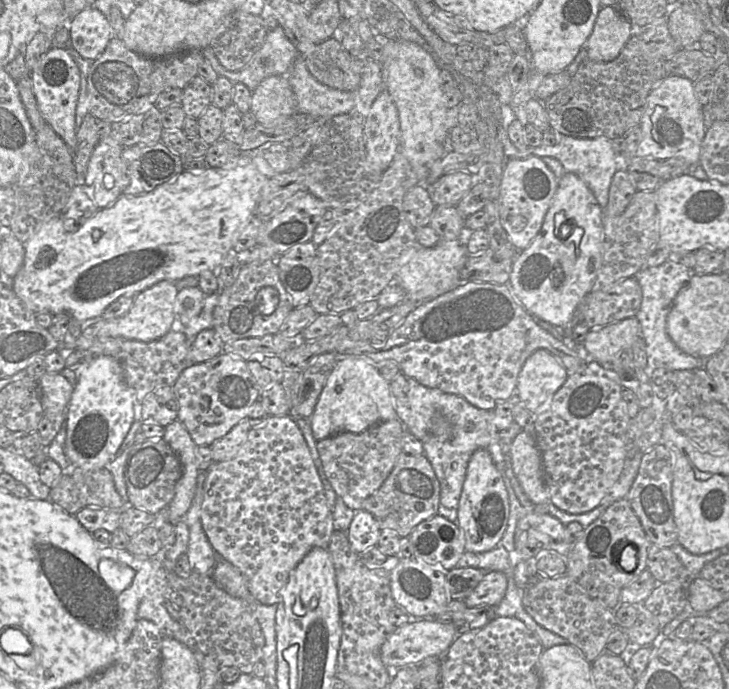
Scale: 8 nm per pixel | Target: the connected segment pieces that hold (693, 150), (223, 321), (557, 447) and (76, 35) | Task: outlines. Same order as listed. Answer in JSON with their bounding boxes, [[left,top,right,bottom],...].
[[635,75,706,167],[211,260,293,343],[533,361,631,514],[67,6,115,61]]

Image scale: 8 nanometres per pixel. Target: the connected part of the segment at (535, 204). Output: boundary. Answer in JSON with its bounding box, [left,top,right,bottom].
[498,156,559,250]

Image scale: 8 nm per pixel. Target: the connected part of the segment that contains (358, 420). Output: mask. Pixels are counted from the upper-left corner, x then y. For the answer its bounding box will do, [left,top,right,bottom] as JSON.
[309,356,396,441]

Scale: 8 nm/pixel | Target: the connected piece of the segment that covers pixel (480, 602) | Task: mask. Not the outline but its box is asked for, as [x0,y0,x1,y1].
[464,572,508,607]

